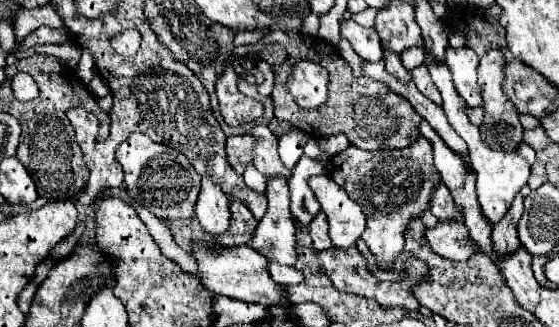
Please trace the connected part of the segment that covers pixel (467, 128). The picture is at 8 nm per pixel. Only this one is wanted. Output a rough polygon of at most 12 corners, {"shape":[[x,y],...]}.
{"shape":[[425,50],[443,112],[467,142],[477,196],[495,224],[527,184],[517,150],[493,150],[465,114],[451,70]]}

